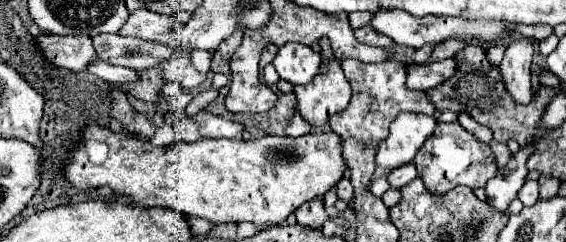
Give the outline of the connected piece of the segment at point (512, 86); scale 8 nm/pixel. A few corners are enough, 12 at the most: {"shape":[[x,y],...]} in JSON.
{"shape":[[535,41],[509,43],[501,61],[507,91],[517,103],[531,101]]}

